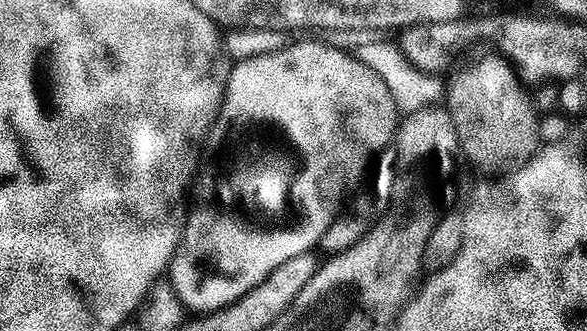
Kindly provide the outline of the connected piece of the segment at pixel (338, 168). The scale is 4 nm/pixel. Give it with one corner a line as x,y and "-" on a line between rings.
320,39
300,41
286,49
238,60
230,68
229,82
225,85
225,97
221,100
218,117
213,120
213,126
204,138
203,156
191,185
193,210
190,211
189,218
184,218
181,243
177,246
167,270
167,280
173,286
175,295
179,295
182,305
194,314
206,315
228,308
243,295
247,295
247,291
263,283
263,279
267,279
267,275
271,275
271,271
275,271
279,263
287,263
287,259
293,258
294,255
308,253
314,247
320,246
323,231
327,231
327,227
331,227
331,223
337,220
342,212
341,204
344,203
345,196
360,183
365,168
367,173
374,158
382,151
388,150
394,140
399,114
395,107
395,99
391,99
391,91
387,91
383,79
379,79
379,75
375,75
371,67
367,67
357,56
350,55
344,49
324,45

